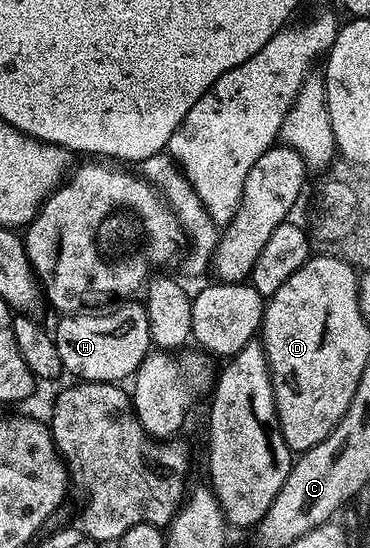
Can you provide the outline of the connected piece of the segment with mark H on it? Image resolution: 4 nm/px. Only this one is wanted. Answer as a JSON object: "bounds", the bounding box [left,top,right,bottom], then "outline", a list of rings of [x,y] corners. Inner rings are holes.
{"bounds":[53,302,152,382],"outline":[[[123,302],[112,312],[100,316],[63,314],[58,317],[59,325],[53,328],[57,354],[61,356],[64,373],[72,372],[83,382],[123,382],[134,377],[143,359],[152,351],[149,322],[142,303]]]}

